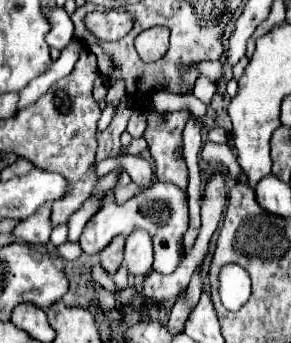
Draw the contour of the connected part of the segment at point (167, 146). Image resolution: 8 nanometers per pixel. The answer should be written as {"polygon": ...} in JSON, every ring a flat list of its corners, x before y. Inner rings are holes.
{"polygon":[[136,100,140,108,148,112,148,128,144,132,144,138,150,146,150,154,156,166,156,178,174,182,180,188,186,188,188,184,188,168,176,154,178,146,182,144,182,128,186,124,186,118,190,116,188,110,172,112,162,122,162,116,158,112,152,112,146,108,144,100]]}

